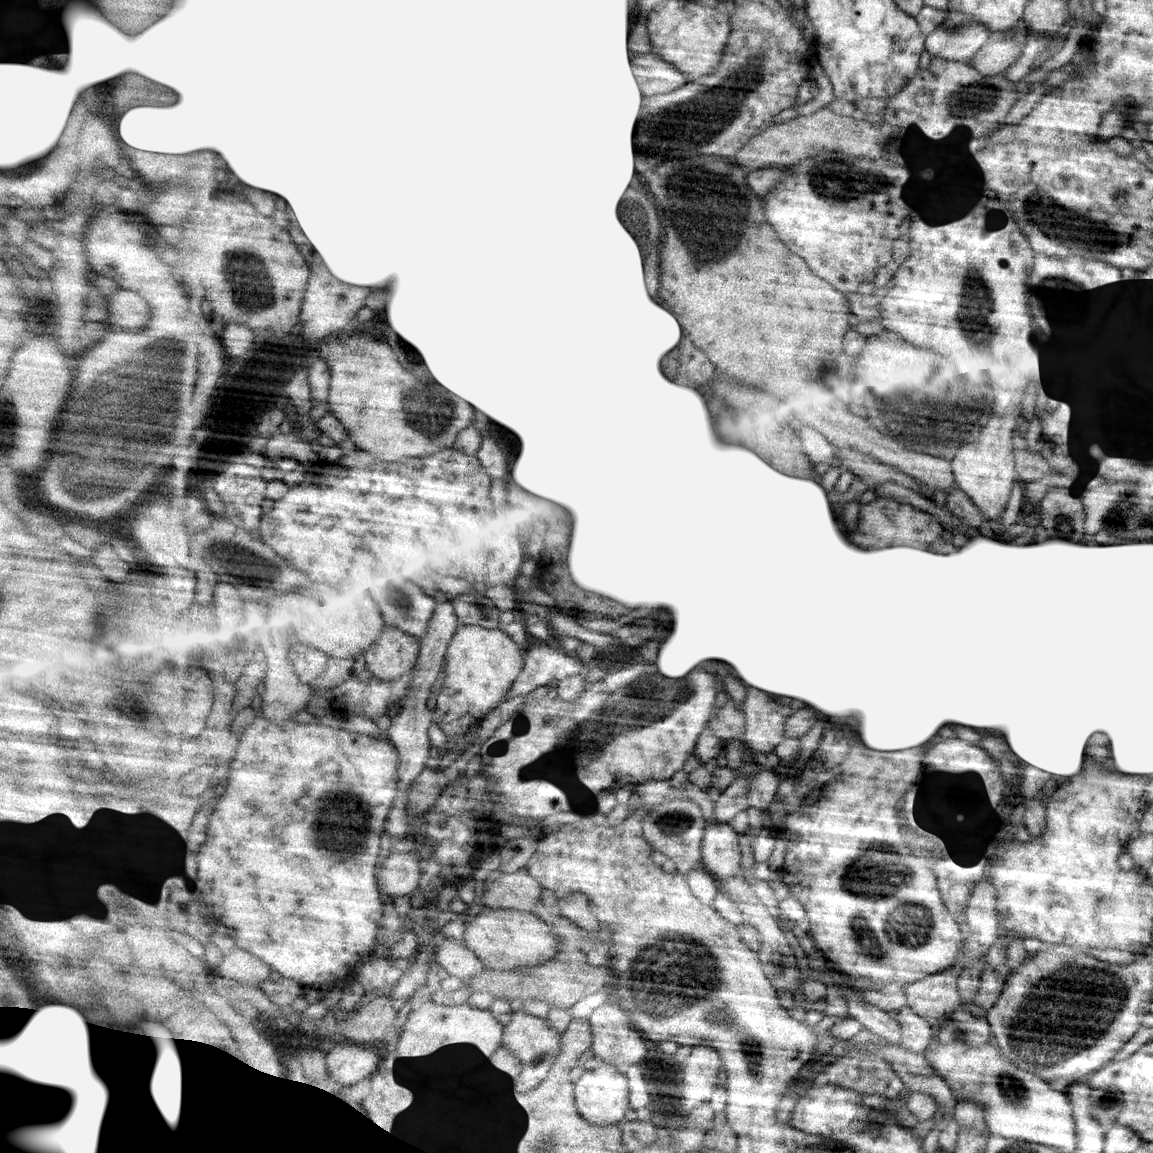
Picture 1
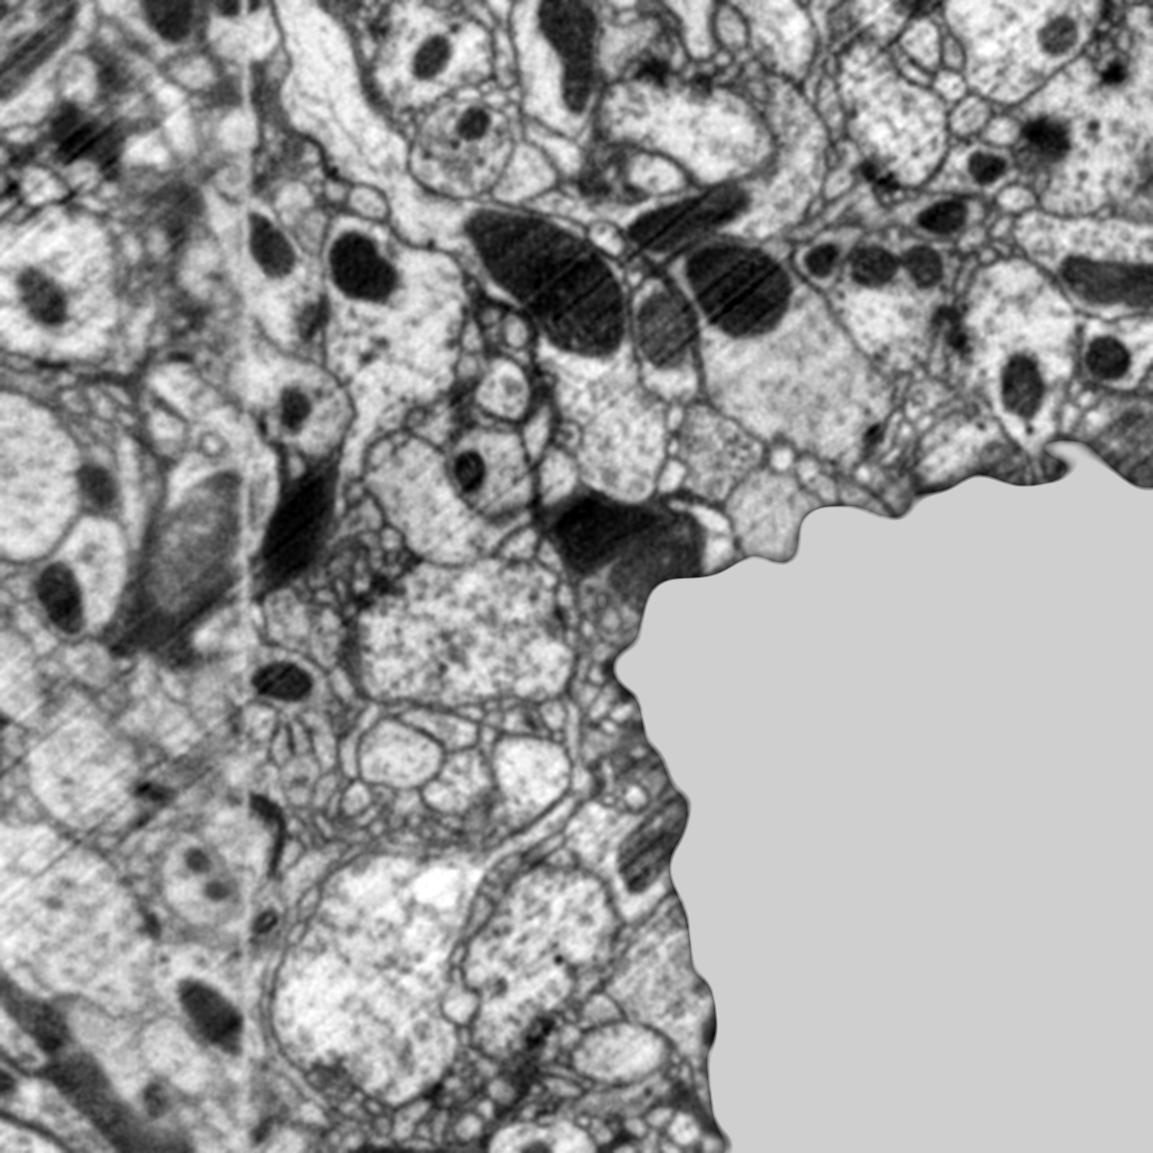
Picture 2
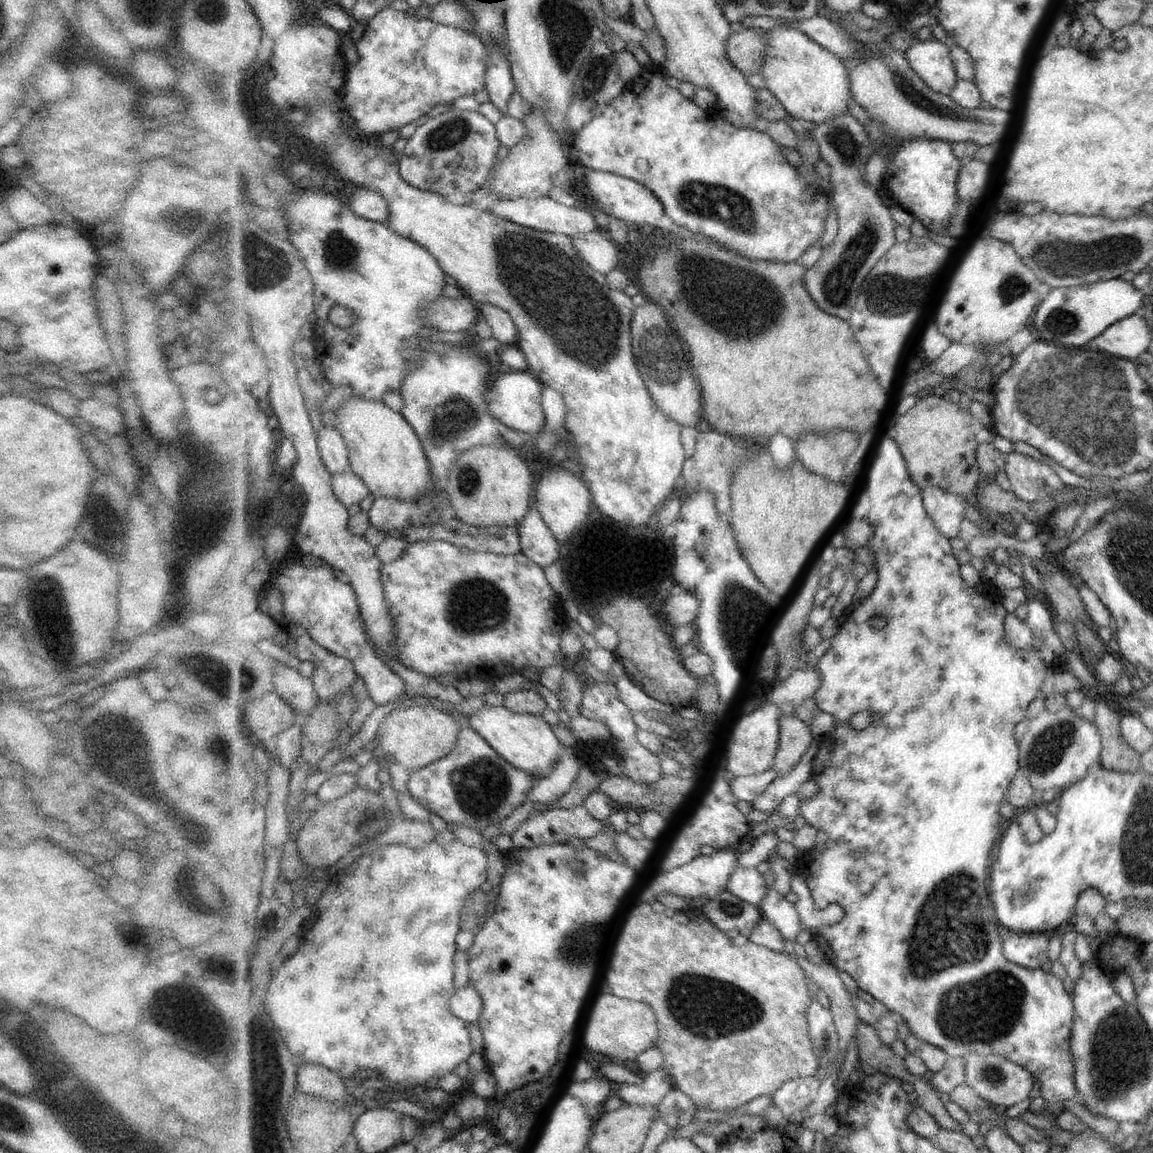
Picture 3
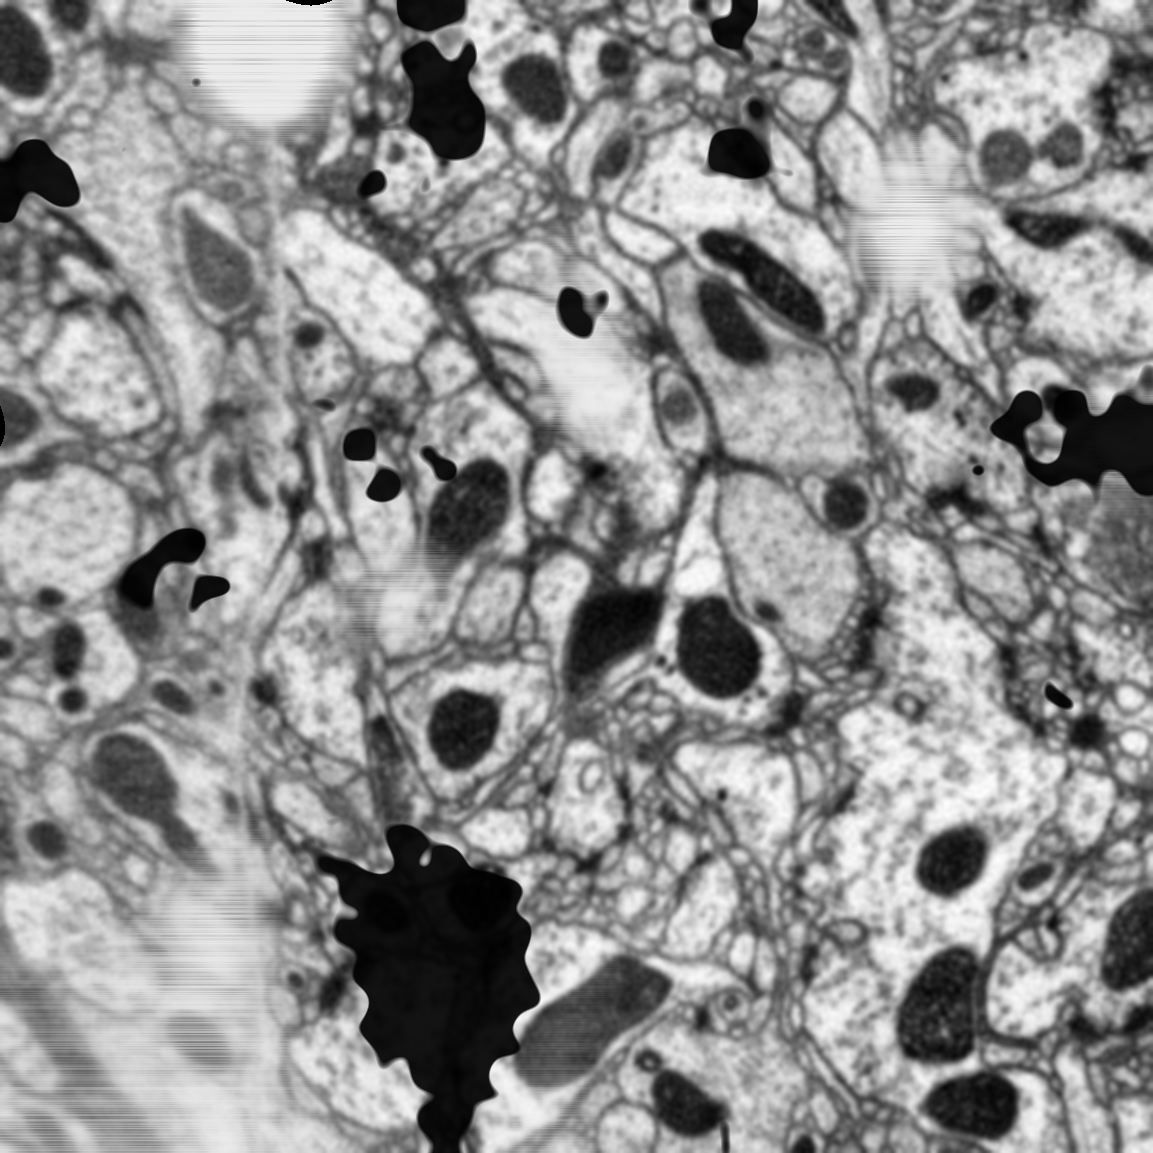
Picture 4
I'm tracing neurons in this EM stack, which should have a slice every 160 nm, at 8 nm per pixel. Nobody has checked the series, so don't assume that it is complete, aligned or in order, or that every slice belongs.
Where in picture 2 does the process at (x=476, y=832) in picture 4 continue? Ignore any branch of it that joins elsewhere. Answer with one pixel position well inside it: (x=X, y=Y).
(x=534, y=773)

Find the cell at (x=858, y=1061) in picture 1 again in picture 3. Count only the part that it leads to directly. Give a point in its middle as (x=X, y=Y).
(x=960, y=1145)

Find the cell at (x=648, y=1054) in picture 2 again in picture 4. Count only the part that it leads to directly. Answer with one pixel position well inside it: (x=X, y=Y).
(x=629, y=1135)

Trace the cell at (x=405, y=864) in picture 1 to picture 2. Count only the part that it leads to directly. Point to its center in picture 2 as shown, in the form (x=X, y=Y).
(x=461, y=1005)

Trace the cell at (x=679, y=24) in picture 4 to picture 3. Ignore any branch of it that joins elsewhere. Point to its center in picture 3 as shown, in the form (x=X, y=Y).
(x=616, y=0)

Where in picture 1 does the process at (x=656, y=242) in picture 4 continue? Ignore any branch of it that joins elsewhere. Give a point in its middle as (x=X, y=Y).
(x=646, y=75)

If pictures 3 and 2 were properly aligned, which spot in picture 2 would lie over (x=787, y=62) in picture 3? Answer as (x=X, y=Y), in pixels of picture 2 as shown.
(x=785, y=34)

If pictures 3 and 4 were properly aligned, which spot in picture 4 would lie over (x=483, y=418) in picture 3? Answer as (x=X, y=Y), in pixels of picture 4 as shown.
(x=497, y=497)

